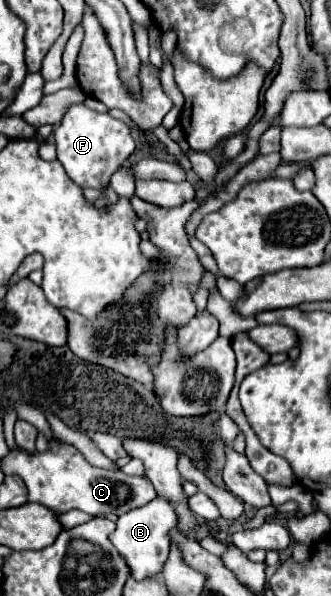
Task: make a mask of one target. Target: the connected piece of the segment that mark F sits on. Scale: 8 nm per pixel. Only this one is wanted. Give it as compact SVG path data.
M71 105L55 129L55 147L57 159L65 167L71 181L79 187L105 189L111 181L111 175L121 169L123 161L133 153L135 141L131 135L131 127L119 119L109 117L107 113L97 113L87 109L85 105Z

